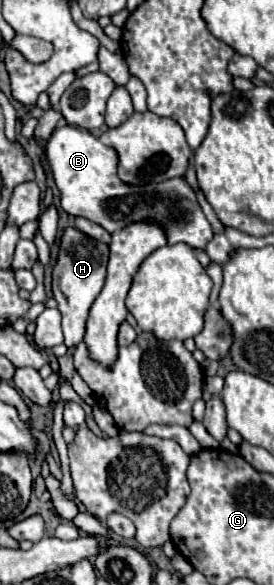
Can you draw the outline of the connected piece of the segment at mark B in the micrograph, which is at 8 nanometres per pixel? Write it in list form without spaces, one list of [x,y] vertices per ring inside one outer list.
[[[63,126],[53,130],[49,140],[45,142],[45,154],[53,170],[55,184],[61,192],[61,208],[67,214],[83,216],[103,226],[109,234],[129,224],[149,220],[163,228],[169,246],[183,242],[195,250],[205,250],[207,242],[213,238],[211,224],[207,222],[197,202],[197,196],[185,178],[177,176],[159,184],[145,186],[125,184],[117,176],[117,150],[99,142],[99,138],[89,130],[75,126]]]

